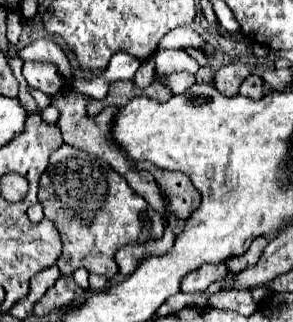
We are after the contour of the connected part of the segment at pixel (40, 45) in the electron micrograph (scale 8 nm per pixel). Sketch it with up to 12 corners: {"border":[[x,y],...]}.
{"border":[[56,42],[24,46],[22,60],[56,64],[62,78],[70,78],[70,62]]}

